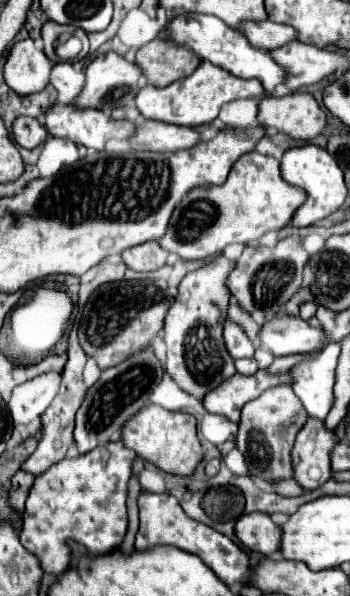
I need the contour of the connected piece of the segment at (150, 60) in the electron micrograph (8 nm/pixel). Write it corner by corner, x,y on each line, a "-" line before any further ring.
158,38
142,46
136,54
136,64
154,86
168,86
184,76
190,76
200,62
202,60
190,48

